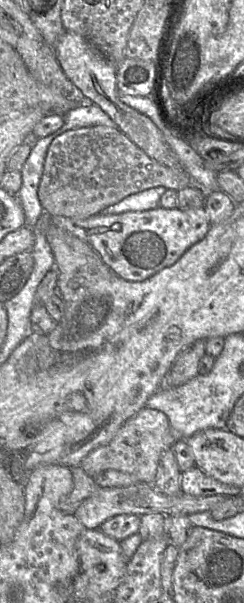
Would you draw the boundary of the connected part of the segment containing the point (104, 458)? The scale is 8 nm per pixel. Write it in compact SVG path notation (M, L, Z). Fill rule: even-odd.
M144 407L123 423L108 444L92 450L79 467L90 477L106 470L117 470L131 475L137 482L153 485L160 456L166 449L171 449L175 441L166 415Z

